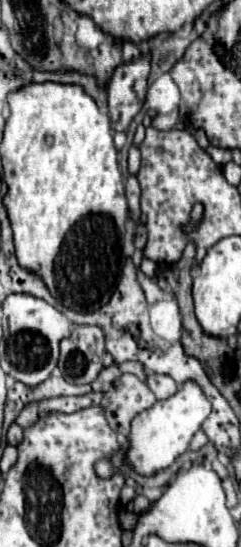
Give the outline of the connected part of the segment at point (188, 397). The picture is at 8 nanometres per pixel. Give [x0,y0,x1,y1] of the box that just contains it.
[125,382,211,476]

